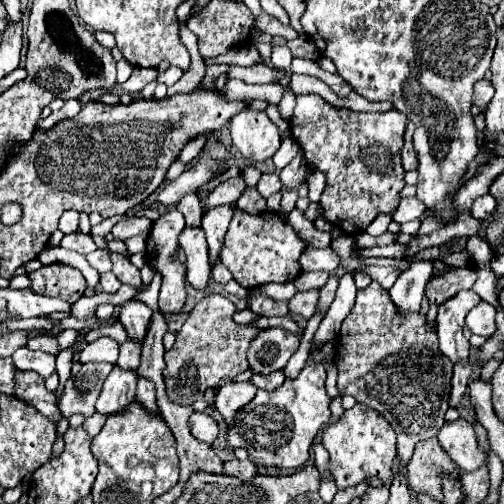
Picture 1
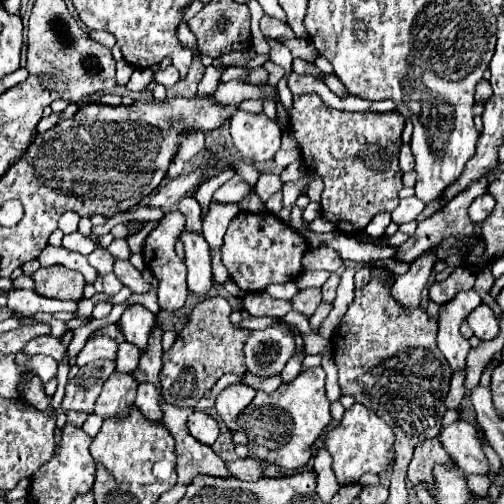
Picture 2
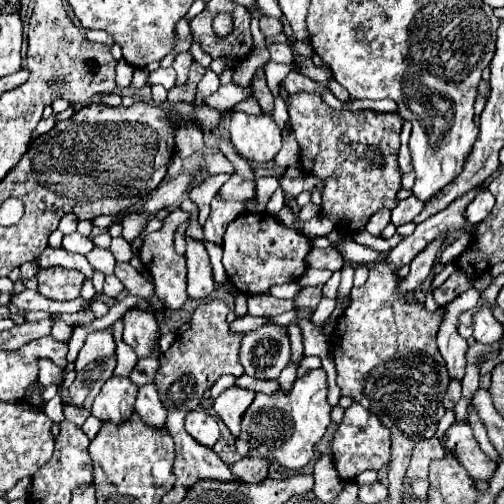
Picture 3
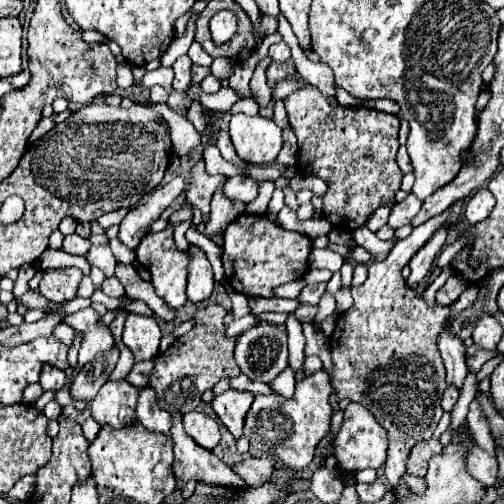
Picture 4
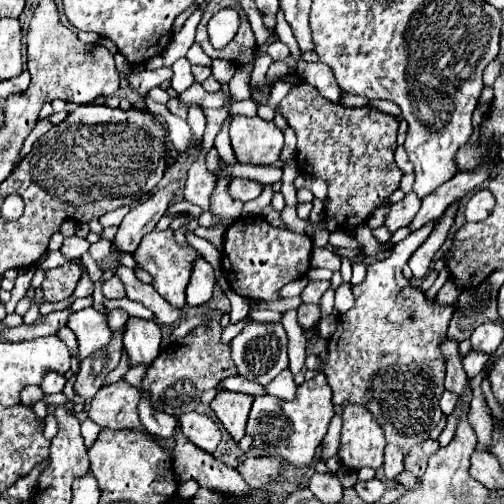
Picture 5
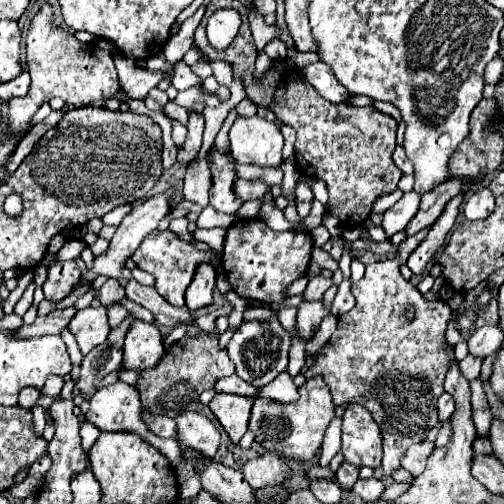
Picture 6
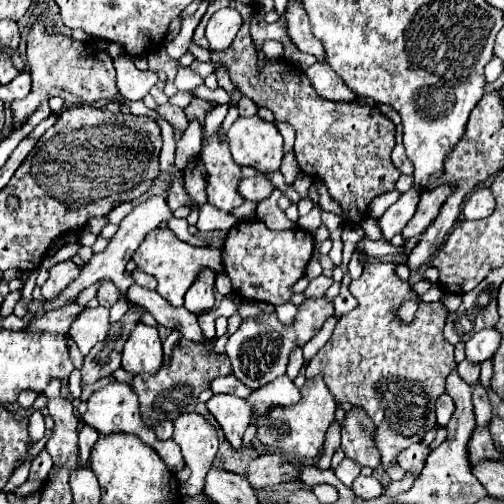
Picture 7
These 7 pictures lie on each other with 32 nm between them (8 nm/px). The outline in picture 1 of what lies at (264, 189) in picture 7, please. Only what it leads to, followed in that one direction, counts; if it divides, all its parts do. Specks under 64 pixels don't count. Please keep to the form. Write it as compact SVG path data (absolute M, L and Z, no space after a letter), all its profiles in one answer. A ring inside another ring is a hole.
M228 178L220 182L216 188L212 188L206 194L206 198L200 198L202 212L208 212L210 208L224 206L224 204L234 204L240 198L244 188L246 188L246 182L242 178Z

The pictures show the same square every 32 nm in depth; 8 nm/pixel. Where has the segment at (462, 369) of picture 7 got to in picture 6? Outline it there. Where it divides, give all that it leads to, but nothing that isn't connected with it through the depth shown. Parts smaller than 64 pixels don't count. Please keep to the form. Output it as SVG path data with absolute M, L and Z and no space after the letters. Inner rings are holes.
M468 354L462 361L460 361L460 370L469 382L479 377L482 362L483 359L474 357L470 354Z

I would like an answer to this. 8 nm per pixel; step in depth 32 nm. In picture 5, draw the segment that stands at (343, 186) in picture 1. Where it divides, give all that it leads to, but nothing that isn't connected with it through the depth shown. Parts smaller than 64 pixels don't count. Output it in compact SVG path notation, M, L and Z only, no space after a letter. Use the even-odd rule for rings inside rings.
M306 82L292 88L280 102L280 108L298 138L298 166L308 166L306 172L328 184L328 196L324 200L326 218L336 220L338 228L346 232L362 226L400 186L402 172L394 162L398 118L368 106L346 108L334 104Z

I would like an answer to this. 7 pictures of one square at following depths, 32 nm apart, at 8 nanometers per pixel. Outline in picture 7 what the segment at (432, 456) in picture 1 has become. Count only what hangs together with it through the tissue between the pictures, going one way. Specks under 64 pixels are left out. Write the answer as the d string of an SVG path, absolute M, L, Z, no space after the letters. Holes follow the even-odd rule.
M412 444L410 448L406 448L400 456L398 456L398 464L400 468L404 468L406 472L412 474L420 474L424 464L426 464L426 456L428 456L428 444Z

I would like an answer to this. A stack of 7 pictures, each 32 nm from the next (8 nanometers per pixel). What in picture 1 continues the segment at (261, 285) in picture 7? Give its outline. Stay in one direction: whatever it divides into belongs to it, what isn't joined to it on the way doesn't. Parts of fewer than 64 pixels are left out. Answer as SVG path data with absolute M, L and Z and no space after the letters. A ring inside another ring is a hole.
M234 206L234 216L230 222L230 228L226 232L226 242L224 242L224 266L232 272L234 280L244 286L244 288L258 288L270 282L292 282L298 274L300 274L300 266L298 266L298 258L304 252L304 242L296 236L296 232L292 230L292 226L282 220L282 216L278 212L262 212L262 214L248 214L244 210L240 210L238 206Z

